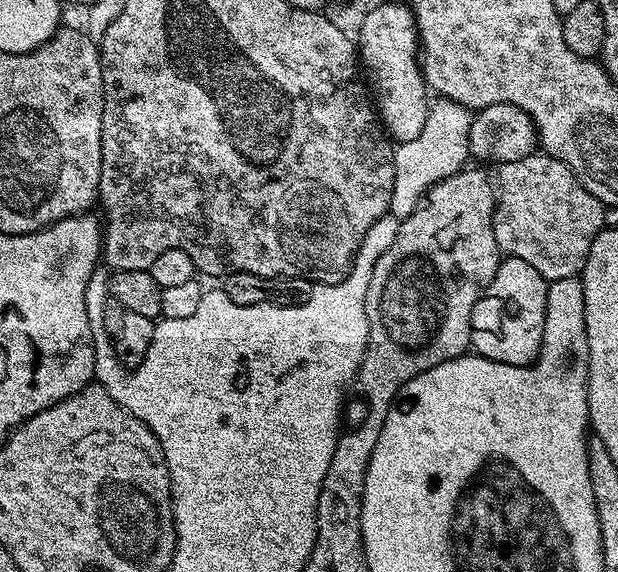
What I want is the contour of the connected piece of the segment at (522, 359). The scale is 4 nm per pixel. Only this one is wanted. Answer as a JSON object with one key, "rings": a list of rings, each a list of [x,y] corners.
{"rings":[[[505,257],[472,309],[471,349],[502,364],[532,365],[544,345],[548,283],[526,260]]]}

